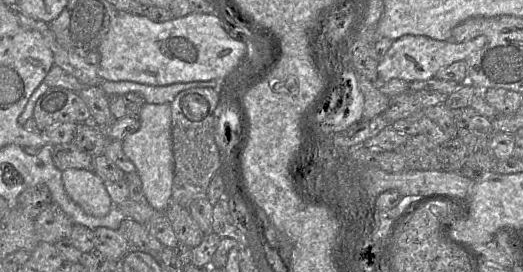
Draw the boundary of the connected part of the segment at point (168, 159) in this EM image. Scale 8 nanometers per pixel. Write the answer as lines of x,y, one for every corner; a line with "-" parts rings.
145,103
141,108
139,120
140,128
122,140
123,151
136,167
146,200
158,213
164,213
171,202
175,165
170,103

